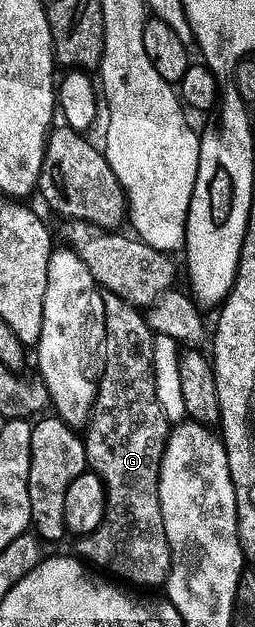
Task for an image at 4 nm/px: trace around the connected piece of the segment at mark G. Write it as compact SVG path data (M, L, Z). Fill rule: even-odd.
M110 293L104 294L103 300L105 301L105 325L107 326L105 332L105 340L107 339L107 360L103 363L103 376L98 376L97 379L95 407L91 411L91 422L85 428L85 442L87 445L88 468L101 477L101 481L107 490L107 512L105 513L105 521L101 521L101 529L97 529L92 535L84 535L78 540L79 552L77 552L77 555L82 562L90 565L92 568L98 569L100 572L102 572L101 570L108 571L109 574L116 575L116 577L111 576L116 580L124 579L124 581L119 580L124 584L132 583L135 587L162 588L166 584L171 572L171 550L169 549L169 537L165 533L165 517L161 513L159 486L161 485L161 467L163 465L163 458L165 457L165 449L167 448L167 438L171 436L173 427L162 411L161 402L158 401L157 397L157 381L154 375L154 345L157 335L151 330L148 316L140 308Z

